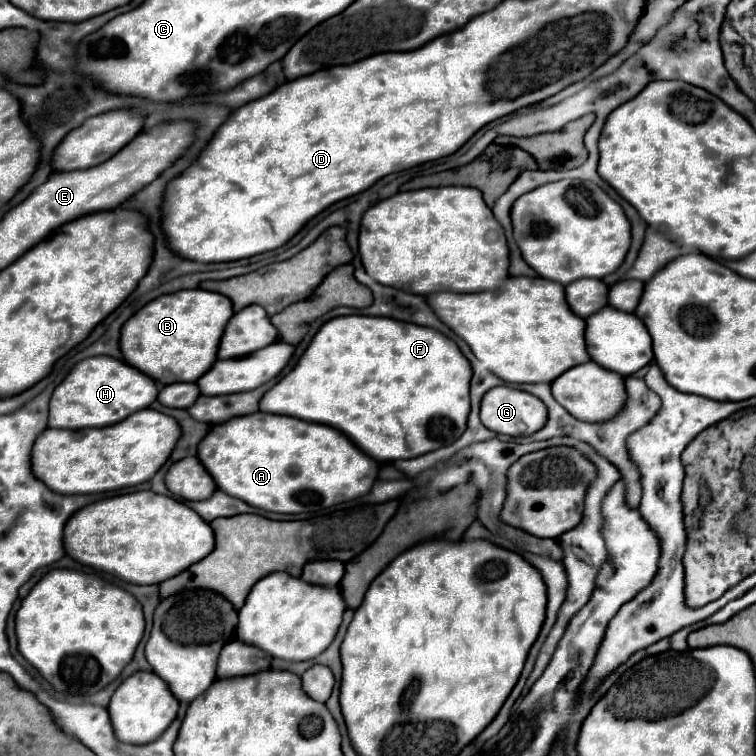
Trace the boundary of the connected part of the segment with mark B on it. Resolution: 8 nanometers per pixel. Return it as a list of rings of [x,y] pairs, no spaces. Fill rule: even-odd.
[[[188,289],[162,295],[124,323],[120,349],[128,365],[164,385],[174,381],[198,381],[216,361],[220,337],[232,315],[232,301],[214,291]]]

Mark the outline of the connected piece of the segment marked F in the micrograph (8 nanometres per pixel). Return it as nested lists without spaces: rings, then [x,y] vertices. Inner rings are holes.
[[[348,315],[328,321],[316,333],[298,365],[262,397],[260,411],[336,427],[378,463],[412,459],[454,443],[466,431],[470,377],[472,367],[468,359],[440,331],[390,317]]]

